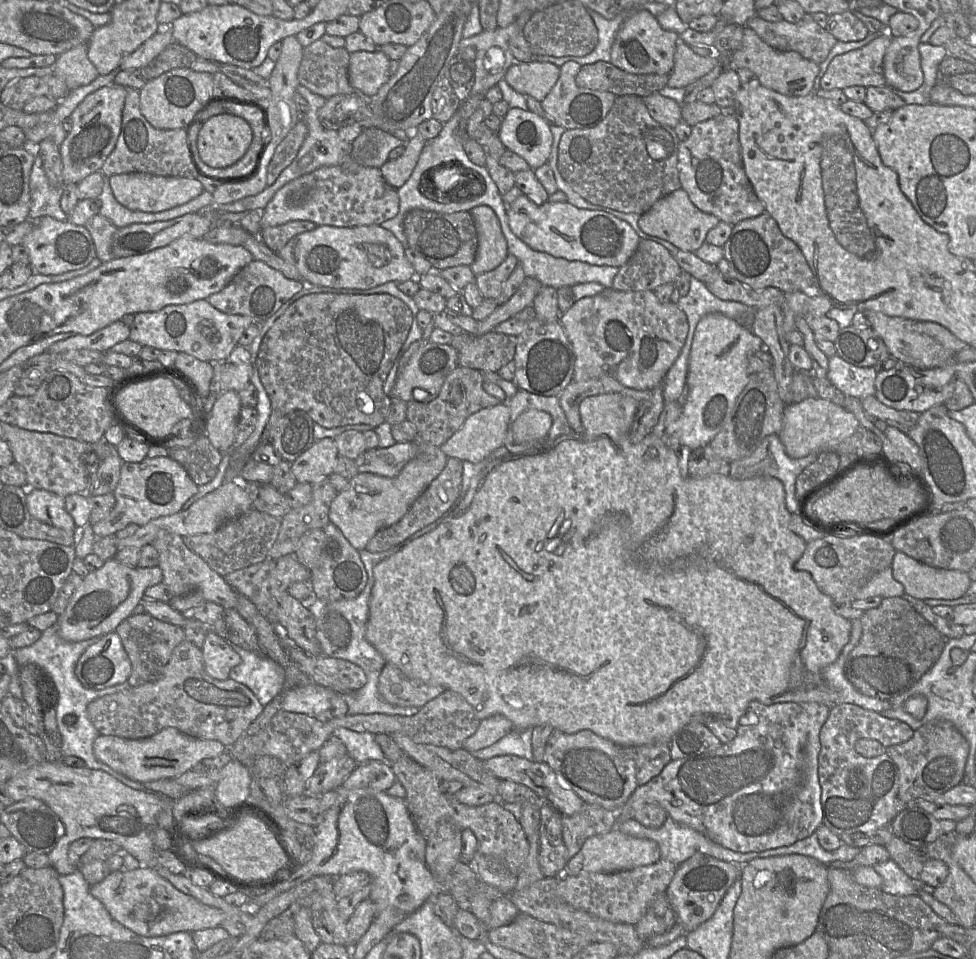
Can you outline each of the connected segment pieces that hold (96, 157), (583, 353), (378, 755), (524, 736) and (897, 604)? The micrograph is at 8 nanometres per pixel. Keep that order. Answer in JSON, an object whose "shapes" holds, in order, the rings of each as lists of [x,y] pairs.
{"shapes":[[[[111,84],[88,94],[71,113],[70,131],[59,146],[62,161],[63,185],[78,184],[101,167],[115,147],[120,127],[126,89]]],[[[607,288],[599,294],[576,301],[564,314],[560,314],[559,320],[575,354],[573,381],[608,376],[637,390],[652,390],[663,384],[664,377],[685,344],[689,330],[687,316],[677,303],[660,302],[652,290],[617,291]]],[[[340,727],[333,731],[332,736],[339,738],[345,744],[348,754],[357,764],[371,760],[385,761],[385,756],[375,741],[375,735],[371,732],[356,732]]],[[[531,728],[525,730],[512,730],[496,743],[474,751],[471,755],[481,761],[504,755],[514,755],[528,761],[533,761],[531,736]]],[[[898,596],[883,598],[878,607],[864,611],[859,620],[862,634],[845,662],[844,673],[858,692],[881,700],[891,700],[913,687],[938,661],[946,640],[951,639],[931,625],[907,600]]]]}

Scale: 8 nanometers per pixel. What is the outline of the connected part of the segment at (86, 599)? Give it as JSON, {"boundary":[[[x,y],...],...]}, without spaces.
{"boundary":[[[116,558],[104,562],[101,568],[83,578],[71,596],[64,612],[58,617],[58,633],[69,642],[79,642],[92,637],[115,632],[116,627],[141,604],[147,588],[162,582],[163,573],[159,566],[129,567]]]}

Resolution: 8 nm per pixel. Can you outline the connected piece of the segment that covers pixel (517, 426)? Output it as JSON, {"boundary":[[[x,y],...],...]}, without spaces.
{"boundary":[[[529,409],[521,413],[512,425],[514,439],[519,443],[546,440],[552,426],[548,412]]]}

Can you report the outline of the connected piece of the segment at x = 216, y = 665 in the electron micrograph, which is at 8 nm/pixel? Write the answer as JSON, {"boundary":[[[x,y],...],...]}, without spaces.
{"boundary":[[[208,631],[202,646],[206,672],[217,680],[229,678],[230,670],[241,663],[232,645],[214,631]]]}

